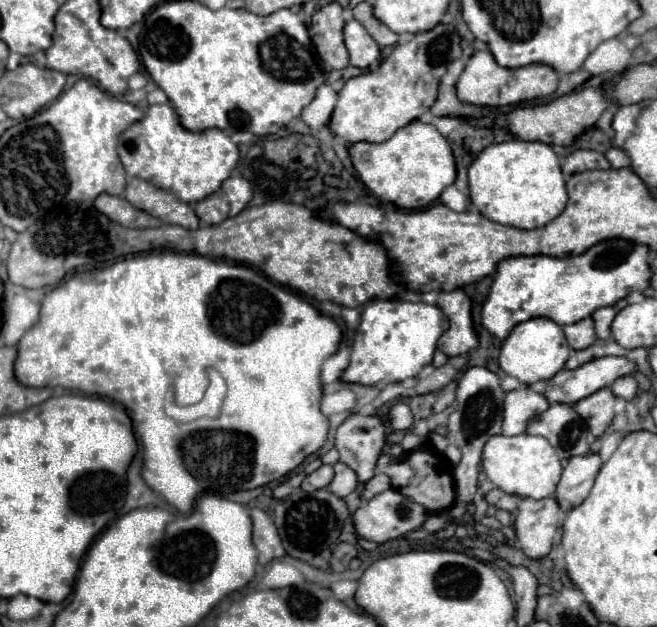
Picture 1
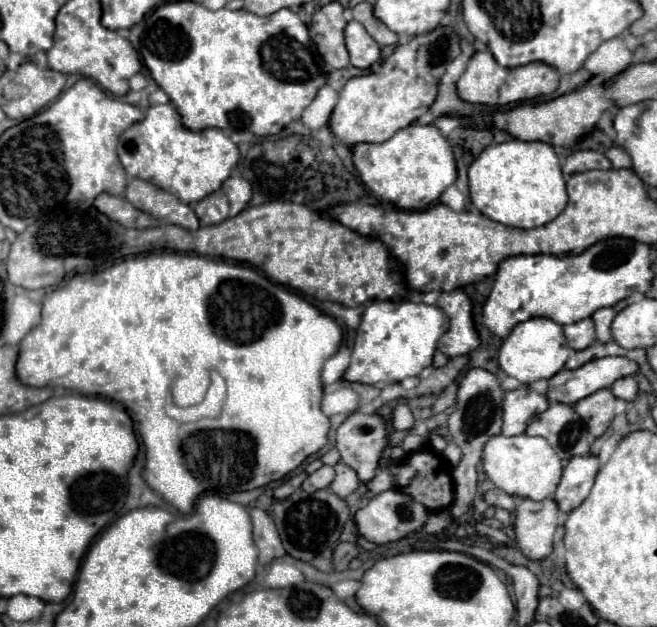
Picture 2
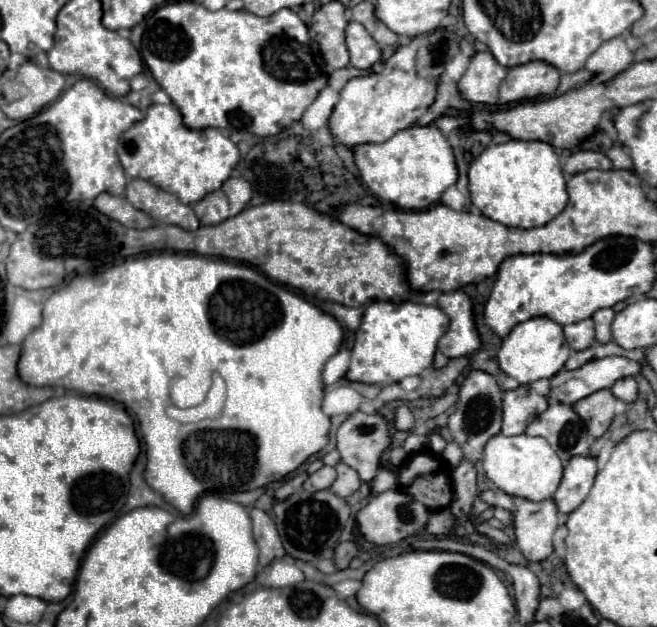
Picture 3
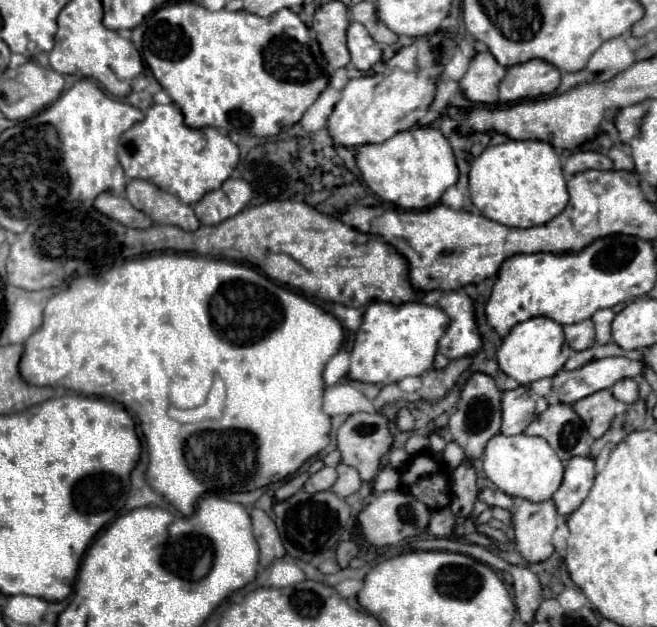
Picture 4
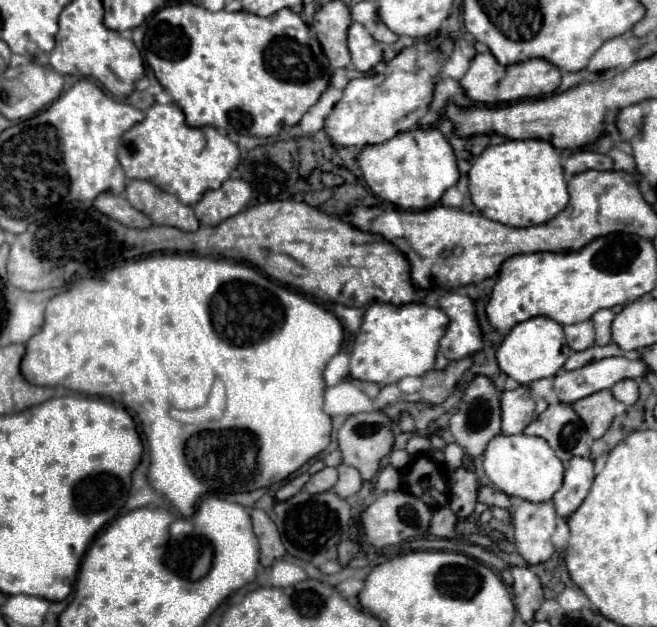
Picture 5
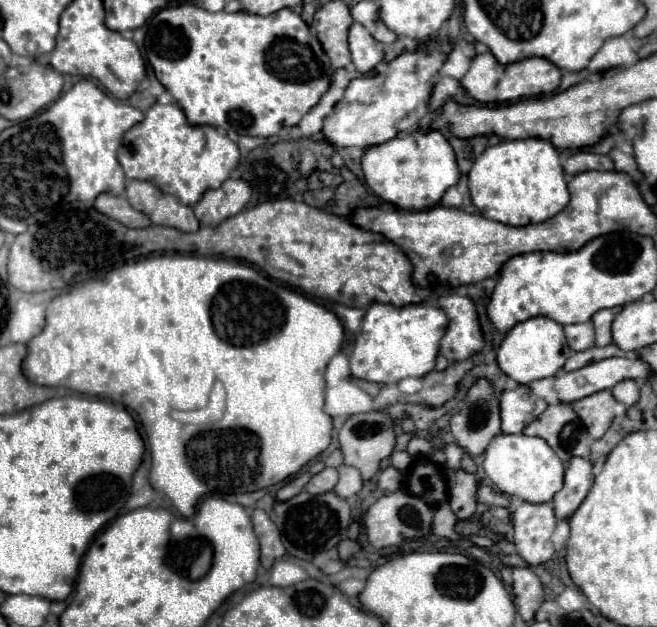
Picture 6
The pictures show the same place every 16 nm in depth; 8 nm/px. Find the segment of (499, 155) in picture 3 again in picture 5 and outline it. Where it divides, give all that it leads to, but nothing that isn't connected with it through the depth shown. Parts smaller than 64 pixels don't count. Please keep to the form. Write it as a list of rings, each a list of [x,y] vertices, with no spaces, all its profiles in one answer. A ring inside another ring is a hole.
[[[506,140],[488,146],[472,164],[470,172],[472,204],[482,216],[506,226],[536,226],[552,220],[568,204],[566,178],[560,156],[544,140]]]

